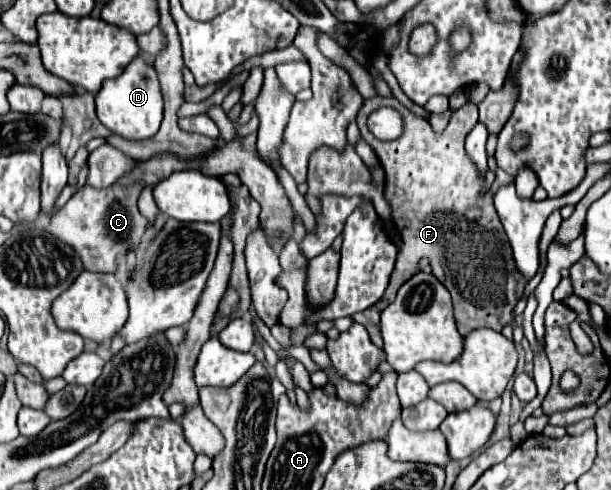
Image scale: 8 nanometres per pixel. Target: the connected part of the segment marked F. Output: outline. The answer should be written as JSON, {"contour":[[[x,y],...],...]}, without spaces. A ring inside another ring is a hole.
{"contour":[[[378,95],[364,101],[356,123],[362,139],[376,151],[386,173],[386,199],[392,207],[394,223],[402,235],[402,249],[384,297],[374,307],[356,313],[352,319],[368,329],[374,345],[382,347],[380,313],[394,301],[396,295],[392,293],[398,293],[400,285],[420,271],[420,259],[428,257],[432,273],[452,295],[460,335],[464,337],[480,327],[496,329],[496,303],[518,303],[526,281],[520,273],[516,273],[512,249],[494,209],[492,195],[486,193],[480,197],[484,179],[478,177],[478,171],[464,149],[466,135],[478,123],[478,107],[474,103],[466,103],[452,113],[444,133],[434,133],[426,119],[410,113],[398,99]],[[378,107],[392,107],[402,115],[404,133],[398,139],[378,143],[368,131],[366,119]]]}

